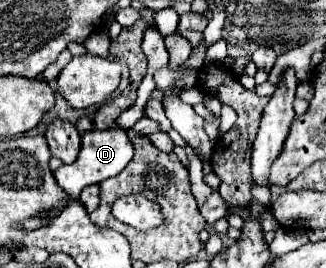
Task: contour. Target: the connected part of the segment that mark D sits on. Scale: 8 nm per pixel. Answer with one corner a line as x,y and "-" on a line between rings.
104,129
104,131
88,131
82,137
82,149
78,159
72,165
60,165
54,171
54,179
58,183
58,187
68,195
68,199
76,201
82,193
84,187
88,185
98,185
100,181
118,175
132,159
132,145
126,137
124,129

